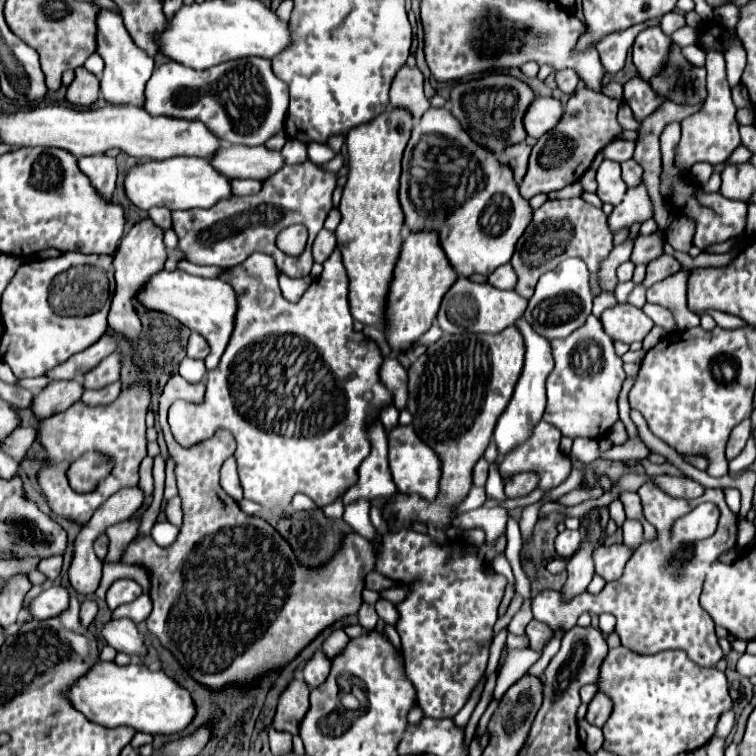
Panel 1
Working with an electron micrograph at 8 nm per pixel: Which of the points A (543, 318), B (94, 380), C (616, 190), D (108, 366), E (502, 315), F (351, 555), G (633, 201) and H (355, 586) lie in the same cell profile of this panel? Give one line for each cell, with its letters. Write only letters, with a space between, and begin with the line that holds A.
A
B D
C
E
F H
G

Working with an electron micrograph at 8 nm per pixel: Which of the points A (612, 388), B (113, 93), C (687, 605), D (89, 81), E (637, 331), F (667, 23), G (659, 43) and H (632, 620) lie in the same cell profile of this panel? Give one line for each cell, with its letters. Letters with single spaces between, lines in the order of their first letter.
A
B
C H
D
E
F
G

